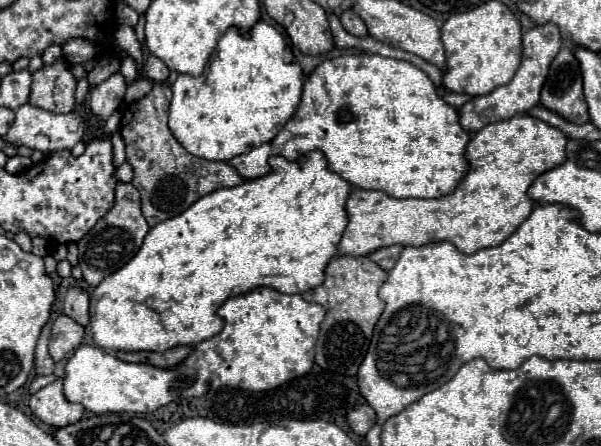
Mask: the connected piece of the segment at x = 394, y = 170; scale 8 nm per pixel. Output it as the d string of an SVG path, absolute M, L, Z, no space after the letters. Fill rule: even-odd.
M346 54L324 60L314 68L304 82L304 94L296 114L272 142L232 158L230 164L244 178L260 178L272 170L268 164L272 156L298 160L312 150L322 150L328 160L328 170L342 176L352 186L382 190L392 198L440 198L450 194L468 170L468 162L464 158L468 140L470 134L462 130L456 108L446 104L436 94L436 86L420 68L410 62L384 58L378 54ZM342 110L348 110L352 116L350 122L338 120Z

